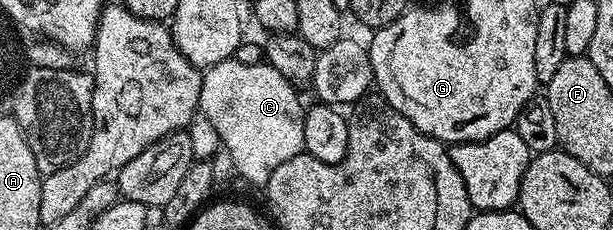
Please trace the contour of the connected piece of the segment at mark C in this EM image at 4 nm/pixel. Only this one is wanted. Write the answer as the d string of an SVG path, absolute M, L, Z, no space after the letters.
M230 57L207 67L200 79L200 109L212 130L224 141L232 166L254 185L263 187L270 180L270 172L278 164L286 164L304 149L302 124L304 110L300 106L297 87L273 66L251 66Z

